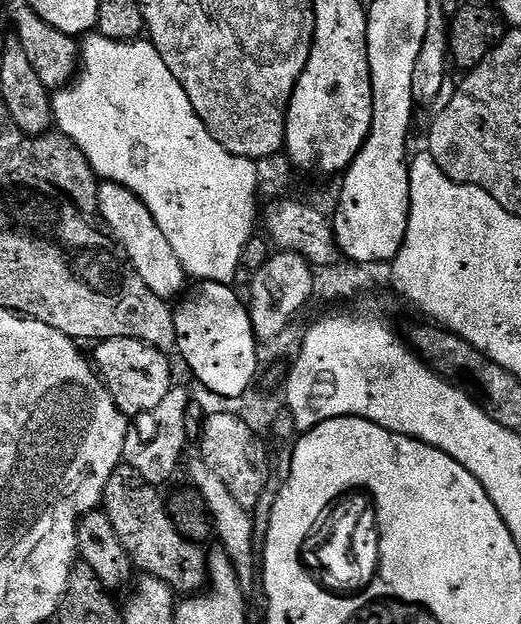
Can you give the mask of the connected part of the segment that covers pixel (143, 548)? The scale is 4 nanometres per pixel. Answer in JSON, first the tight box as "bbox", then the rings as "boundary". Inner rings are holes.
{"bbox":[101,463,207,595],"boundary":[[[125,463],[116,467],[102,492],[101,512],[108,515],[116,535],[139,574],[155,577],[178,595],[197,595],[207,588],[207,554],[201,544],[184,539],[170,518],[170,510],[159,490],[149,485],[135,469]]]}

